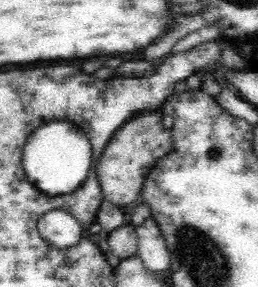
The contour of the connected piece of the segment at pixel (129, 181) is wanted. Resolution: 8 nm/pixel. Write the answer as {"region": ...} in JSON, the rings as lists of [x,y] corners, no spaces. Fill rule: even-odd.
{"region":[[[144,108],[134,112],[116,131],[112,132],[97,163],[97,176],[102,186],[103,199],[119,206],[139,202],[146,177],[158,161],[172,151],[172,132],[162,122],[163,111]]]}

